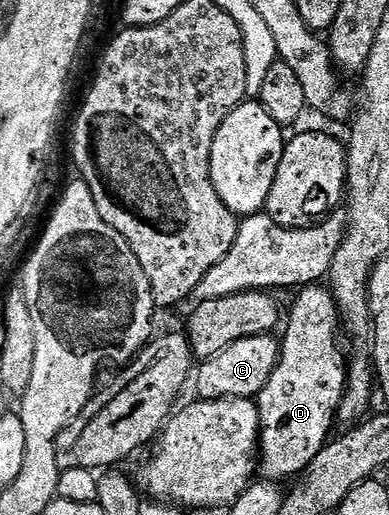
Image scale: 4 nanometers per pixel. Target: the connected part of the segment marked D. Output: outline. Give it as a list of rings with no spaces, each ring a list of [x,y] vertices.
[[[305,286],[295,296],[292,313],[287,313],[282,328],[284,336],[274,374],[270,374],[270,382],[266,382],[258,397],[258,472],[268,482],[299,477],[324,449],[333,435],[332,424],[337,423],[336,412],[348,377],[346,355],[340,349],[342,321],[331,291],[324,286]]]

